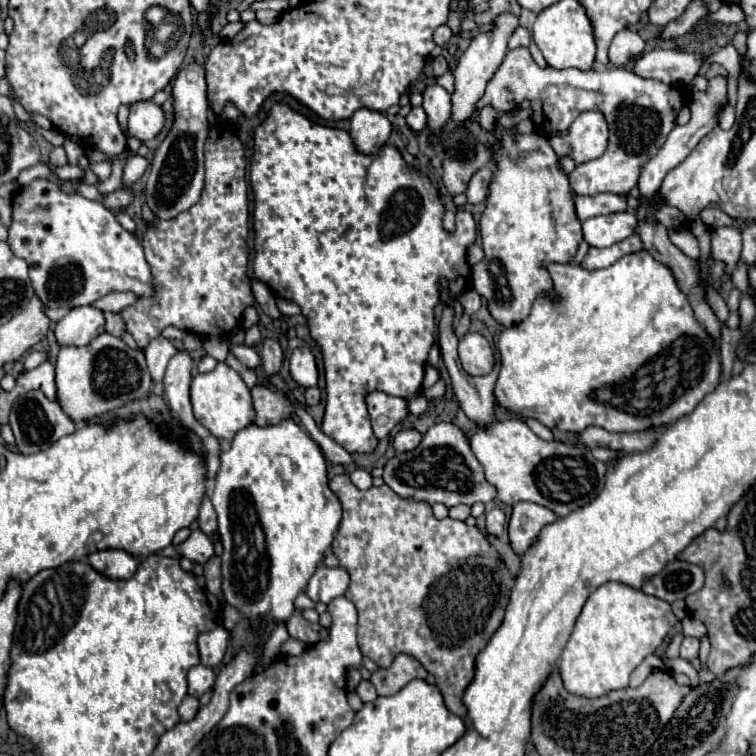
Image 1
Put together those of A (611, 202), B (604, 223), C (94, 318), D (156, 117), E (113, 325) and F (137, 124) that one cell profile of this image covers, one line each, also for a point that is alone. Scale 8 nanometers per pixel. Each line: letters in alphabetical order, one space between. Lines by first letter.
A
B
C
D F
E

